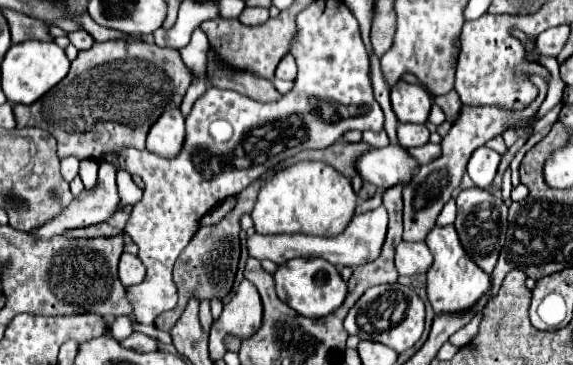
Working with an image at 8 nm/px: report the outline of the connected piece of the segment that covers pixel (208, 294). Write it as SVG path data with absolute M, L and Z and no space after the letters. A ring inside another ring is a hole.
M259 177L255 183L251 183L247 189L243 189L237 195L237 203L235 207L215 225L207 225L201 231L195 233L195 239L191 239L191 243L185 247L185 251L179 255L175 269L173 269L173 281L177 285L179 291L179 301L177 307L173 307L167 313L161 313L155 319L155 327L161 331L171 331L171 327L175 325L175 321L179 319L179 315L183 313L189 297L199 297L199 299L213 299L213 297L225 297L235 281L235 273L237 273L237 261L239 261L239 217L243 213L251 213L257 193L263 185L265 177Z

